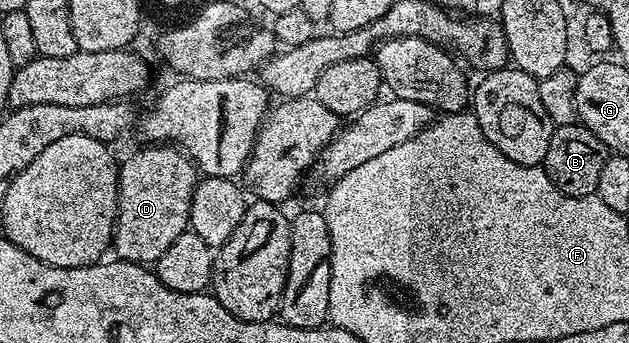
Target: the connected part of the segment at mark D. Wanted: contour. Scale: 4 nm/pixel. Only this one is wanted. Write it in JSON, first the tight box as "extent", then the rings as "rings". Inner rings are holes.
{"extent":[111,145,198,265],"rings":[[[144,145],[141,151],[136,151],[125,163],[118,167],[120,188],[118,201],[120,208],[116,211],[116,227],[112,231],[111,250],[115,258],[124,259],[128,263],[143,263],[154,265],[178,241],[183,231],[189,230],[190,205],[192,194],[198,182],[198,168],[179,147],[175,145]]]}

